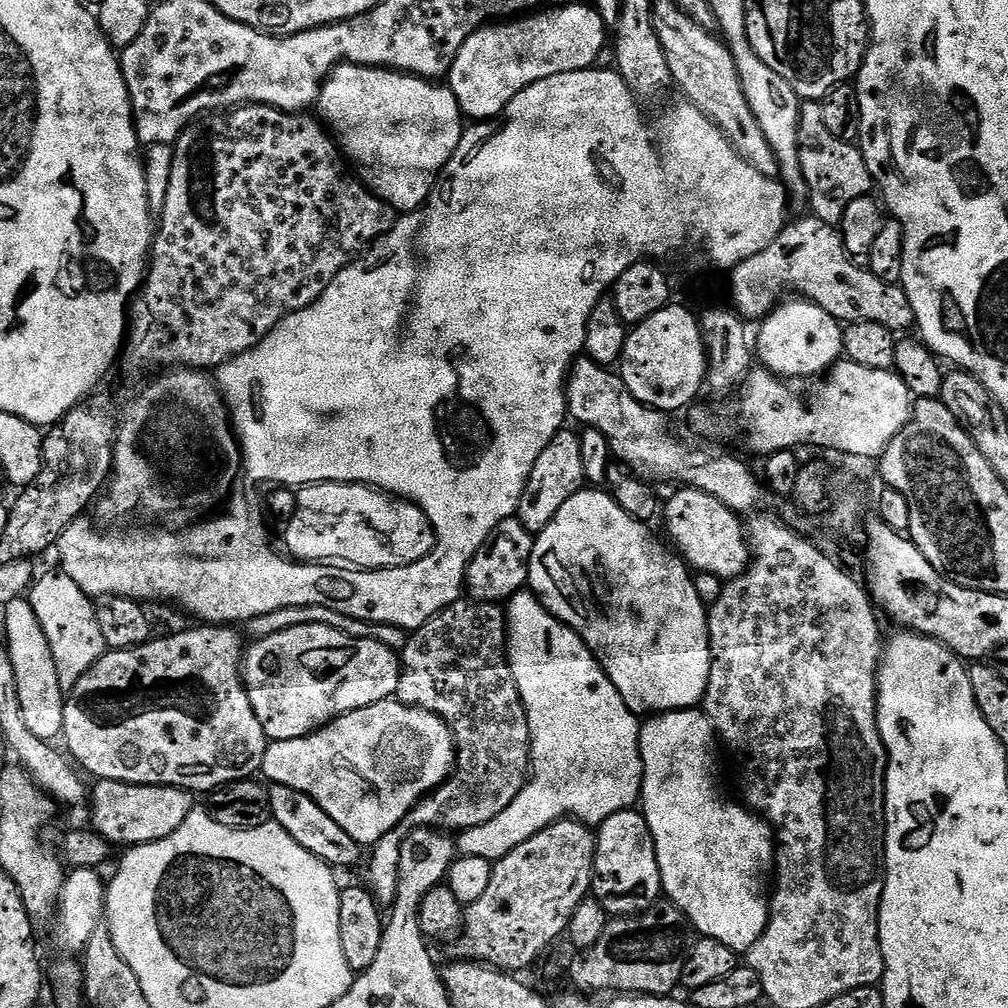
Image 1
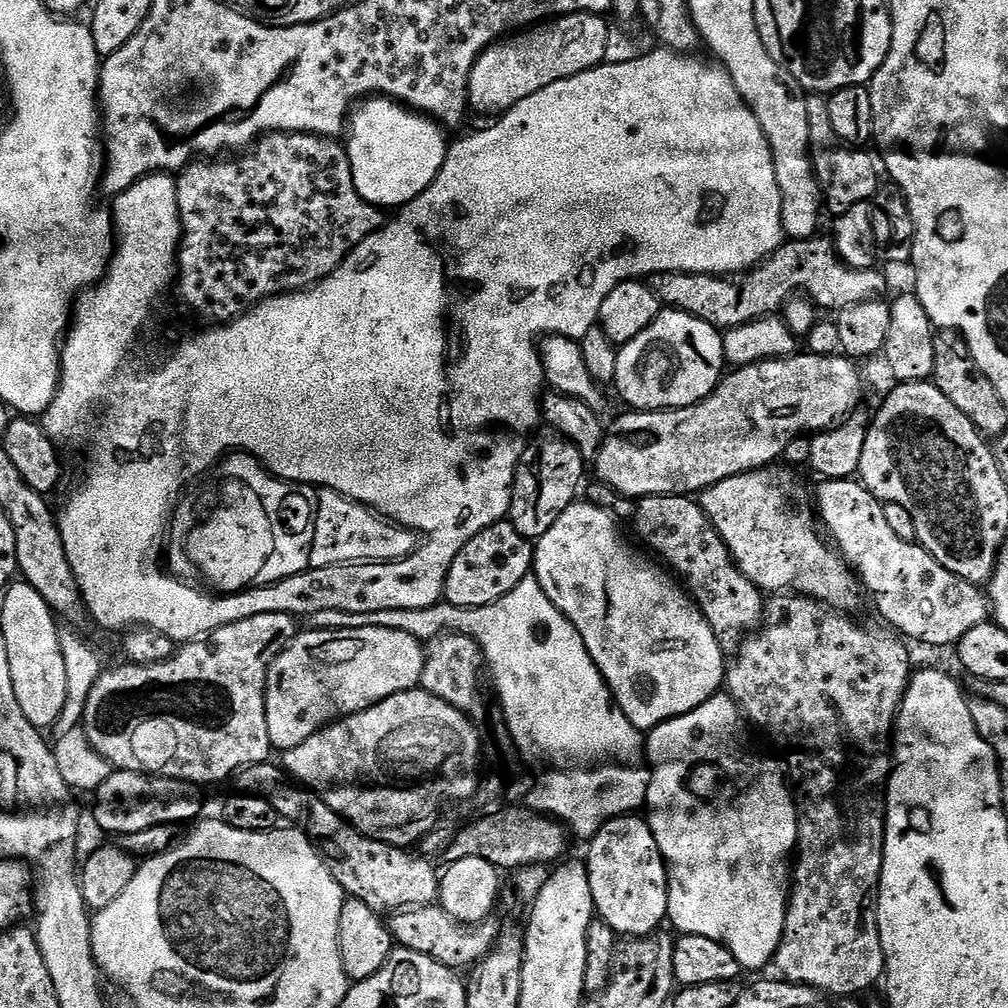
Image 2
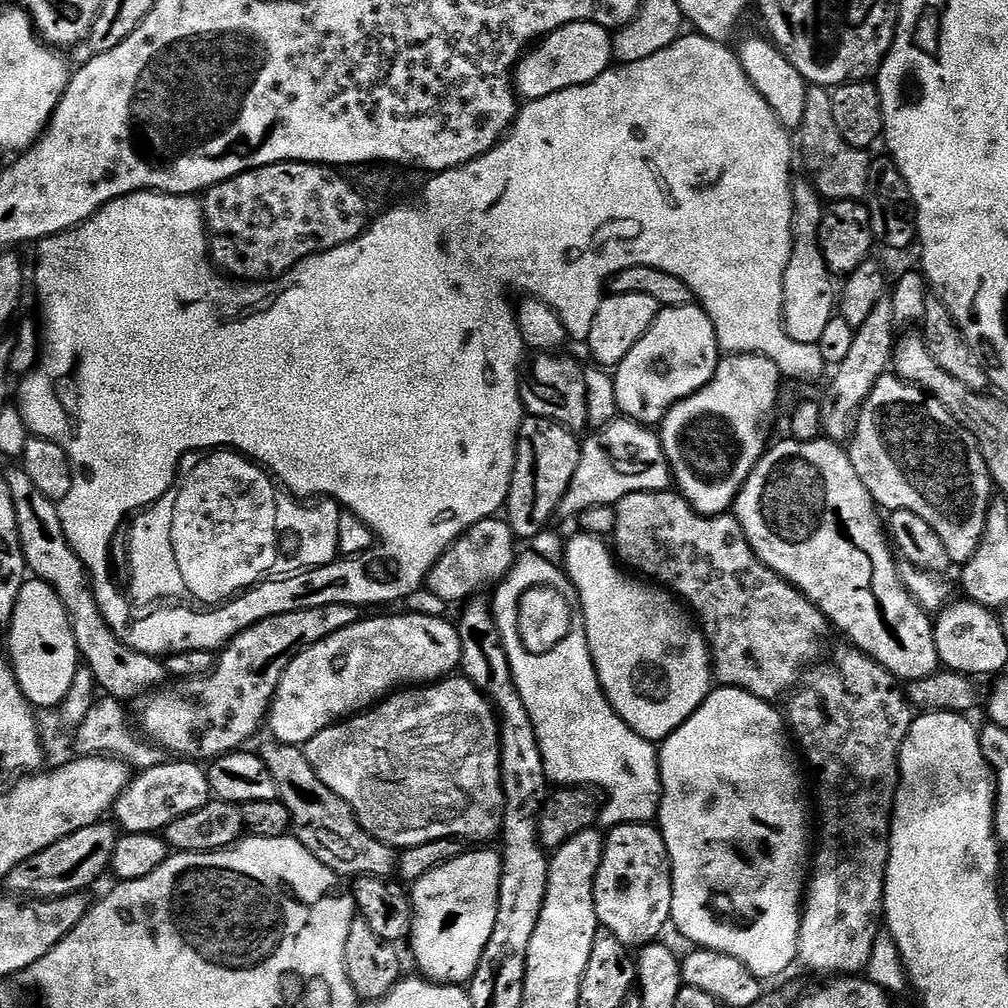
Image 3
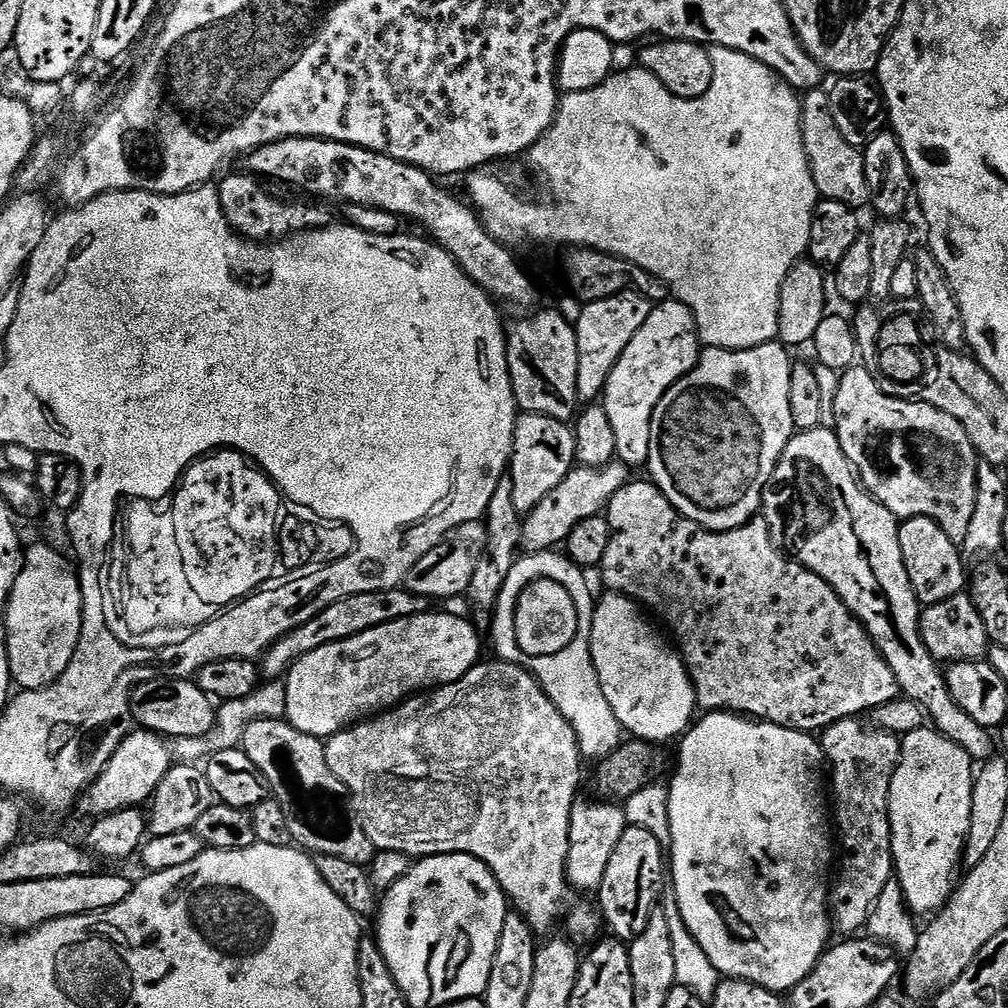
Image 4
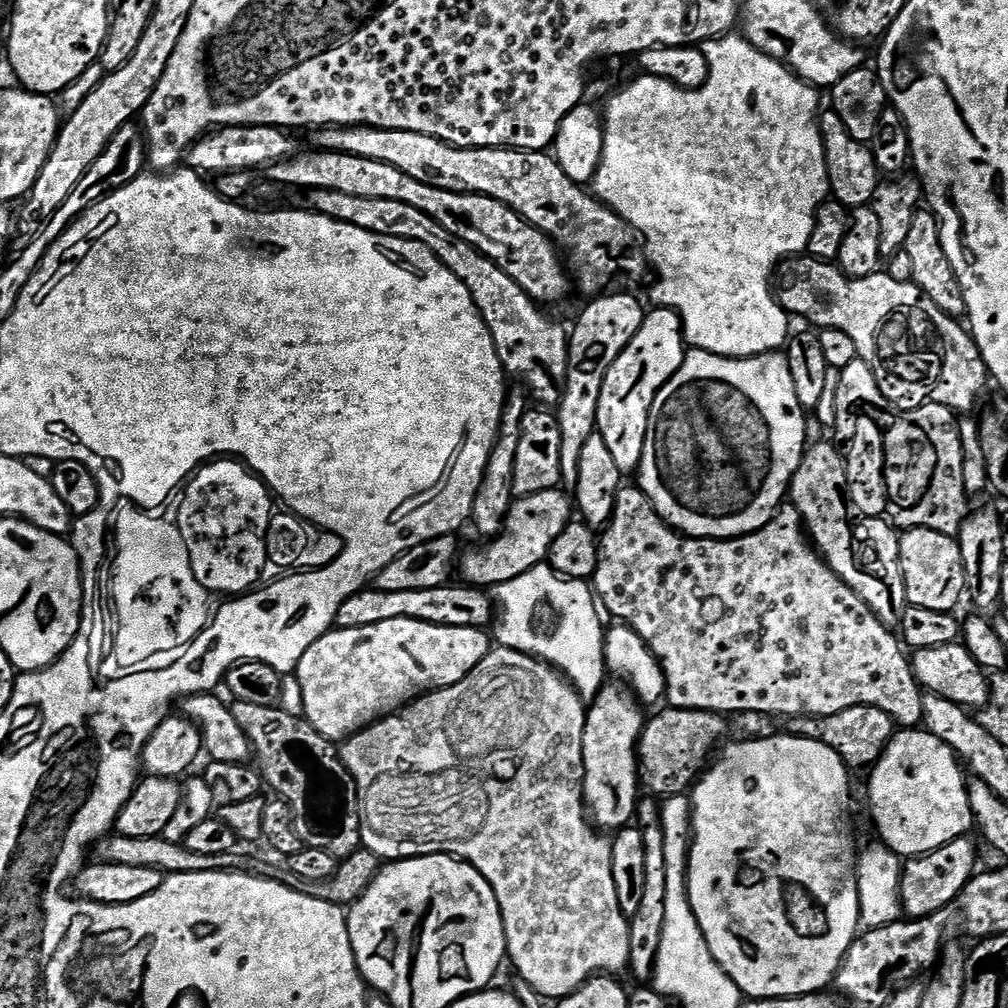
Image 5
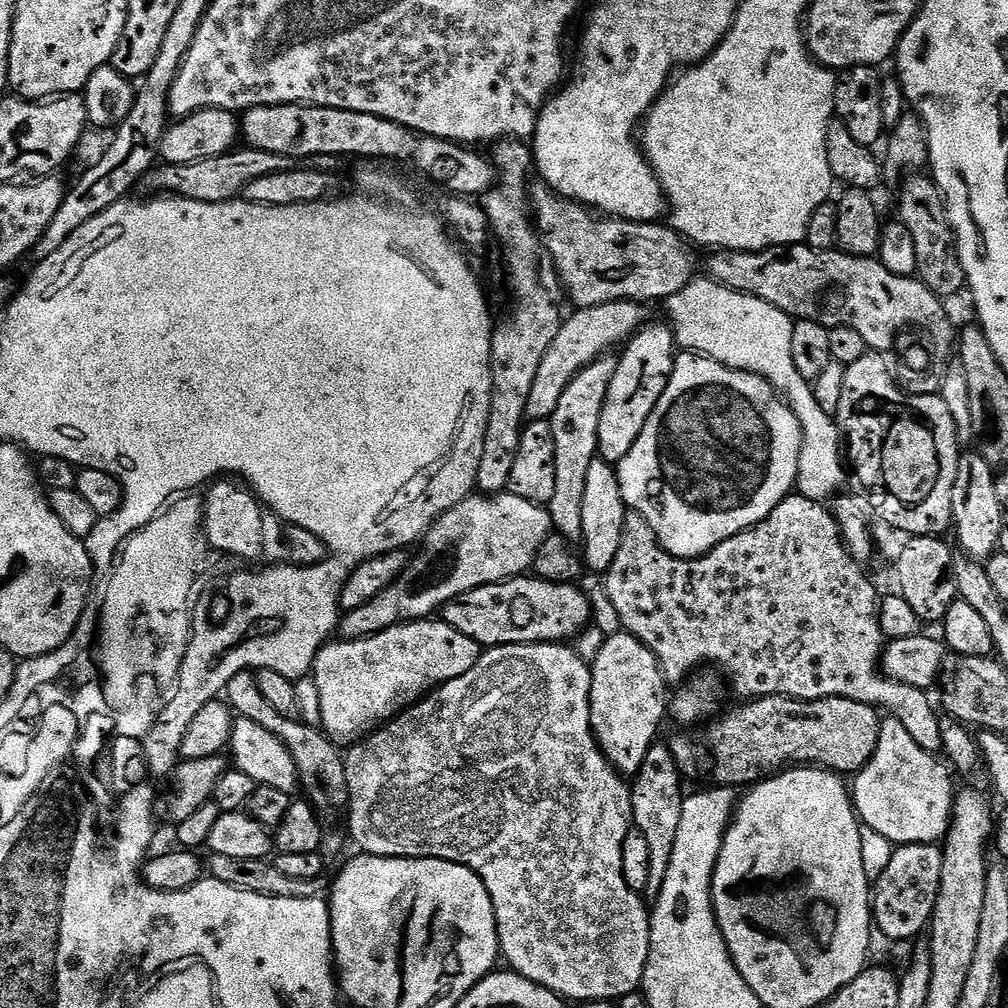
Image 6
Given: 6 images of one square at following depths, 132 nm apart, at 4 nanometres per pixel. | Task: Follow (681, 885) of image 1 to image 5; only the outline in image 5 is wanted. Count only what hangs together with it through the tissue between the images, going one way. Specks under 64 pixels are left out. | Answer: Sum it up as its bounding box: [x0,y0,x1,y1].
[688,735,862,1000]

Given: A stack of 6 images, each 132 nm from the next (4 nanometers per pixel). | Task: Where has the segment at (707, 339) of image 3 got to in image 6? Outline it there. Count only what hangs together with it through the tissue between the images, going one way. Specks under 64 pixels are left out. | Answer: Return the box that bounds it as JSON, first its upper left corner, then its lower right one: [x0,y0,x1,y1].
[598,323,678,466]

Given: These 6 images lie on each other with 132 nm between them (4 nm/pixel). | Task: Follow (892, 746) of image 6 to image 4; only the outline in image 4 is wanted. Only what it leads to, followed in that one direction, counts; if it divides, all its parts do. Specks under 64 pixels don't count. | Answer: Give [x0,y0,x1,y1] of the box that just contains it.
[888,726,974,917]

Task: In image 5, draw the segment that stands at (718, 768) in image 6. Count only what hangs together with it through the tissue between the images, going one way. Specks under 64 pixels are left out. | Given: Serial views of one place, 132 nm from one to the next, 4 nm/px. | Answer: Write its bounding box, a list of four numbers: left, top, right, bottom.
[640,704,898,797]

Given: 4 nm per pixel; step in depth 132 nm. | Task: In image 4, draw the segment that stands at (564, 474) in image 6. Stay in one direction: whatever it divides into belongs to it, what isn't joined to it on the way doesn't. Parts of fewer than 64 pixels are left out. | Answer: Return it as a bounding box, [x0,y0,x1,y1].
[574,292,654,402]

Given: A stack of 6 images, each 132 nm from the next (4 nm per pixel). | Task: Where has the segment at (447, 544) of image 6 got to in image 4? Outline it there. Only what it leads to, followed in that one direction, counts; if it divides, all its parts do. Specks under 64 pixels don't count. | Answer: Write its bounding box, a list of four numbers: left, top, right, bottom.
[523,462,629,554]

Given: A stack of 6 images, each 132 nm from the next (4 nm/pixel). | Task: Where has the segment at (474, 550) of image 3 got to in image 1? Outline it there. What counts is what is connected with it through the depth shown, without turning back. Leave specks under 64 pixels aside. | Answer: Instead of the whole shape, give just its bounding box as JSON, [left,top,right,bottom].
[466,518,536,603]

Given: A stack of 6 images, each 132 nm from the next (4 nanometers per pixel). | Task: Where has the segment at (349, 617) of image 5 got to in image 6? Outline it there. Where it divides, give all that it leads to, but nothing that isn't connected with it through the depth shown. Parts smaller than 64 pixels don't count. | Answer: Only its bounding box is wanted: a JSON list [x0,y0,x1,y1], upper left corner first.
[442,575,593,649]

